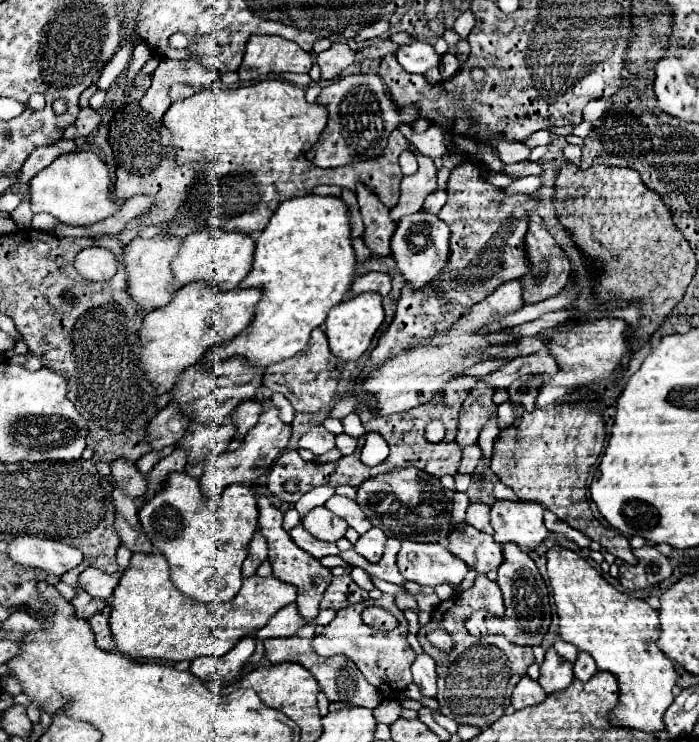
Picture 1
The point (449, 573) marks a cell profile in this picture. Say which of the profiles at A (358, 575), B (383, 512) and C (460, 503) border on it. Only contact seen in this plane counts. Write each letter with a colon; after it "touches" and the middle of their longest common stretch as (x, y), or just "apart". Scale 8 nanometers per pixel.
A: apart
B: touches (424, 542)
C: apart

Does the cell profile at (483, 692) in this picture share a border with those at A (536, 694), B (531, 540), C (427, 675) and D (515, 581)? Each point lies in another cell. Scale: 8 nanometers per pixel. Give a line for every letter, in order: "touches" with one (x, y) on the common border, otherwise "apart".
A: touches (513, 690)
B: apart
C: touches (436, 677)
D: touches (507, 639)

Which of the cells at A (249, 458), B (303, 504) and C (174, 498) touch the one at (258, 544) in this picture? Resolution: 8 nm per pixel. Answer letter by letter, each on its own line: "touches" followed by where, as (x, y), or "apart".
A: apart
B: apart
C: touches (246, 553)

